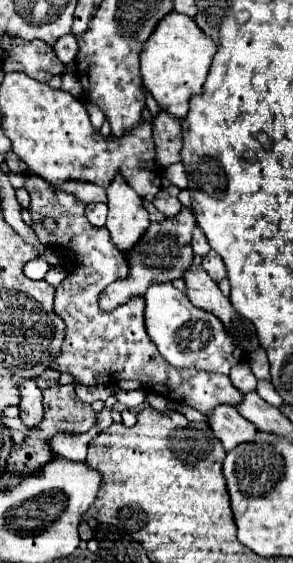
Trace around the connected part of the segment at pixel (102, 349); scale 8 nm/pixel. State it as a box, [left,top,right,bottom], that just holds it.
[25,171,243,415]

